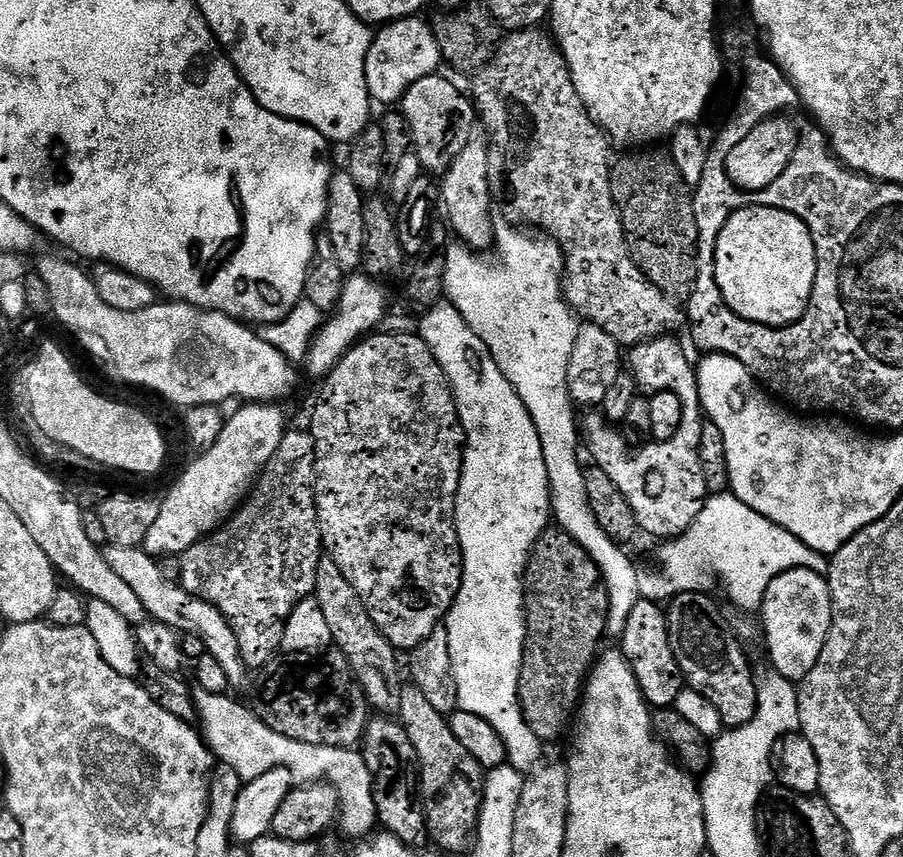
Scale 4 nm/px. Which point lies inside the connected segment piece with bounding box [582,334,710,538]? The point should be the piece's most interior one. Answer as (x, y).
(665, 489)

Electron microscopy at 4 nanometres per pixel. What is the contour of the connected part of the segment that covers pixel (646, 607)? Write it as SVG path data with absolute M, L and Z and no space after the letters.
M641 598L634 610L630 610L630 618L626 618L624 634L619 637L618 647L634 672L645 702L653 709L673 707L678 694L686 687L686 681L674 658L674 650L670 650L667 611L657 601Z

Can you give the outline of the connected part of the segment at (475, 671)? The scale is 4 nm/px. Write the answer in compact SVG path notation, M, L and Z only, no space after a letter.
M441 302L423 313L419 320L418 335L424 339L426 346L430 346L430 354L434 354L438 366L442 366L446 374L466 441L464 469L456 495L456 529L464 559L464 573L462 586L446 617L456 702L463 711L478 714L478 718L490 722L504 743L505 757L513 767L530 770L541 763L542 741L536 737L534 730L530 730L530 726L526 726L520 709L518 686L526 638L524 567L528 565L528 553L534 542L549 527L552 510L542 442L538 442L538 430L534 430L534 422L526 406L522 406L522 398L518 398L514 386L506 382L482 338L466 326L455 306Z

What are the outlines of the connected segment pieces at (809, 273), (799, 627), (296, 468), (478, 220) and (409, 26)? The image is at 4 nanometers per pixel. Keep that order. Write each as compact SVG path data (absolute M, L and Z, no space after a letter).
M750 206L733 212L718 236L715 280L723 300L743 320L768 327L787 327L804 316L817 277L817 250L808 226L798 216L772 207Z
M792 568L774 578L763 596L760 620L773 671L795 684L804 680L817 665L833 622L827 577L812 568Z
M285 431L282 442L278 450L270 458L270 462L264 467L260 474L260 479L256 481L251 492L248 493L243 504L212 533L211 536L205 536L194 546L190 546L180 556L180 579L179 583L184 585L186 591L210 602L219 612L230 622L234 630L234 638L238 638L238 650L240 656L249 669L260 668L273 663L272 655L281 651L280 643L284 633L284 623L290 618L294 606L300 600L311 597L316 590L316 579L318 578L318 566L322 555L322 541L320 539L320 523L316 519L316 490L314 487L314 473L316 471L316 443L312 437L311 431L292 432Z
M469 140L462 154L458 154L447 172L443 173L441 180L444 181L440 188L438 184L438 200L444 203L448 224L456 231L455 239L473 250L488 250L494 244L494 219L491 212L494 197L488 185L488 144L481 140Z
M415 15L406 16L402 20L393 20L392 23L383 25L373 35L372 45L366 54L366 86L369 97L377 105L399 105L404 99L406 90L410 90L410 86L414 86L414 82L422 82L422 78L437 75L441 71L442 61L438 50L438 38L434 38L431 23L427 19L425 21L420 19L419 15Z

